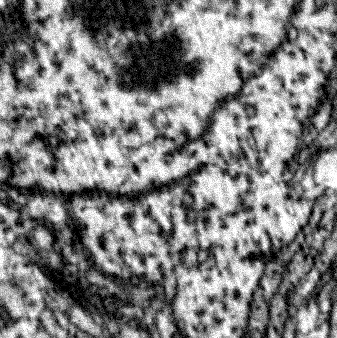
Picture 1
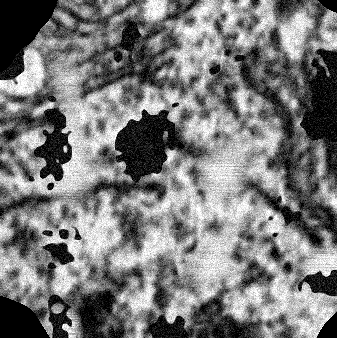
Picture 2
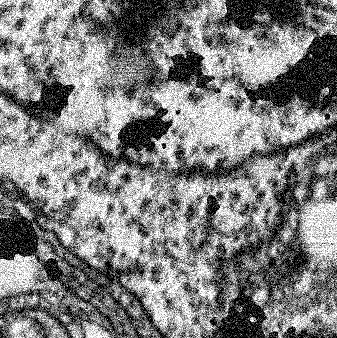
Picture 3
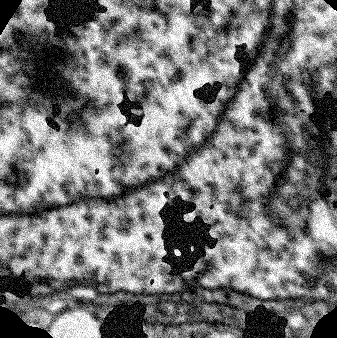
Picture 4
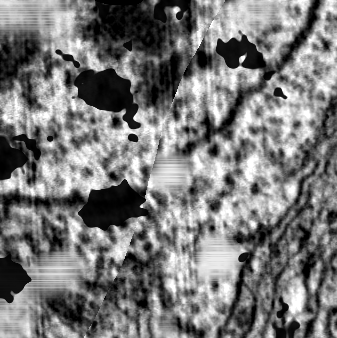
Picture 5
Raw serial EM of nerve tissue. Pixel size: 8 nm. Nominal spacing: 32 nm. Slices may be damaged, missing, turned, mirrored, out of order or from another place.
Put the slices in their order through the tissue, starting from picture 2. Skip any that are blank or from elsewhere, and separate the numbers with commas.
2, 4, 3, 5, 1

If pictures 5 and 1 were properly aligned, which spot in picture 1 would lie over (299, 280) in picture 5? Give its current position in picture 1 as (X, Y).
(311, 299)

